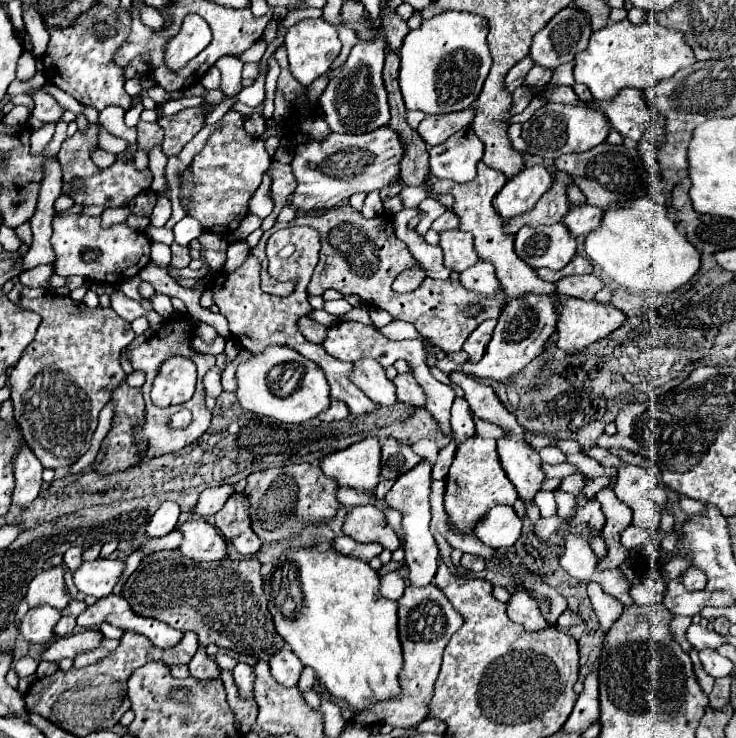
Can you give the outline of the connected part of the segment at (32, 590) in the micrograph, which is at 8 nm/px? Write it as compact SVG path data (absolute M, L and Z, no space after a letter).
M62 566L42 570L38 576L34 576L30 586L28 586L26 600L28 600L30 606L50 604L50 606L54 606L58 610L64 610L72 598L68 594L66 584L64 584Z

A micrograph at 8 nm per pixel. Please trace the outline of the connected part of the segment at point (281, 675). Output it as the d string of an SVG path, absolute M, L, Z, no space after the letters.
M284 648L284 650L280 650L278 654L272 656L270 670L272 670L272 676L276 678L276 682L280 682L286 688L294 688L300 680L304 664L296 658L294 652Z

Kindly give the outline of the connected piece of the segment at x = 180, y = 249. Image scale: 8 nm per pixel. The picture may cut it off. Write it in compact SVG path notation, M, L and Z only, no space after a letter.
M172 244L172 260L168 264L168 268L185 268L190 264L190 256L188 256L188 246L180 246L180 244Z

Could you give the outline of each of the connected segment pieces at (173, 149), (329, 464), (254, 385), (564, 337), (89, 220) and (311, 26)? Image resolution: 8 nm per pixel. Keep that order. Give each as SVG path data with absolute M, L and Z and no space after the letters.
M186 108L174 116L164 116L158 120L160 128L164 130L164 142L162 150L166 156L178 154L186 142L192 140L192 136L204 126L206 112L204 108Z
M366 438L346 450L326 456L320 462L320 468L340 486L374 494L380 482L380 450L378 438Z
M268 346L268 350L252 354L238 366L236 382L236 396L244 410L270 416L286 424L306 422L330 406L330 386L320 366L302 358L302 354L296 354L296 350L288 346Z
M562 298L556 344L562 350L578 352L614 332L624 320L626 316L612 304L580 298Z
M54 214L52 246L56 252L54 268L58 276L84 276L92 282L116 284L136 276L150 262L150 238L132 230L126 224L110 228L100 226L100 216L88 214Z
M318 18L318 20L302 20L296 26L292 26L288 30L288 34L286 34L286 50L288 50L290 72L294 74L294 78L302 86L312 84L318 76L322 76L324 72L328 72L330 64L340 54L340 48L342 48L342 42L338 38L336 26L328 24L322 18Z

